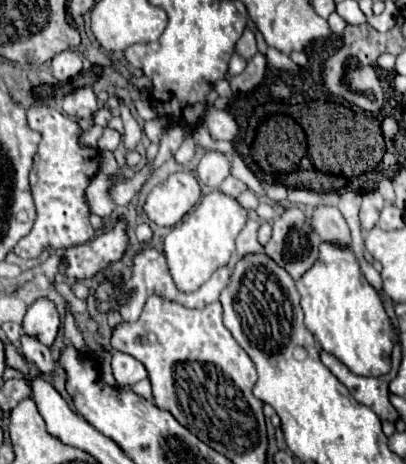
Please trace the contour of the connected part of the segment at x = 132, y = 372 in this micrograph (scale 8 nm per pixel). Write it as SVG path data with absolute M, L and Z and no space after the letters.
M116 350L112 354L112 374L114 374L116 382L122 386L132 386L138 380L144 380L148 376L146 368L136 358L132 358L124 352L116 352Z

